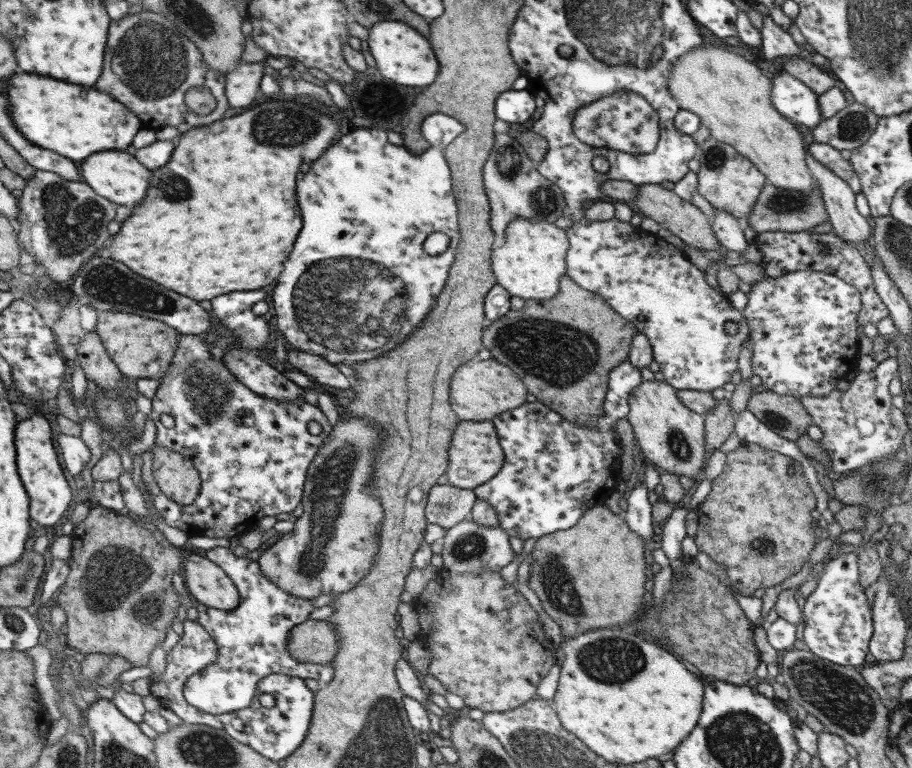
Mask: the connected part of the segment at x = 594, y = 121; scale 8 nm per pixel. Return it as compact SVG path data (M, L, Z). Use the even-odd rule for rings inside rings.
M623 89L582 106L575 112L571 127L575 138L587 146L627 154L653 152L659 138L657 114L653 107L640 94Z

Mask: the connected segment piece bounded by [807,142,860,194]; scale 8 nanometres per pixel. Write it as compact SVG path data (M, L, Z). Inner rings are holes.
M822 142L811 143L807 148L809 153L819 164L827 167L835 176L838 176L847 186L857 194L860 192L860 182L858 176L853 172L850 162L840 155L839 150L835 150L828 144Z

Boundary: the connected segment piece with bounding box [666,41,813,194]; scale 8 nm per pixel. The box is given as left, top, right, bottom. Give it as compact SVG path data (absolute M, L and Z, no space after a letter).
M706 41L689 50L687 54L678 57L672 64L666 87L669 94L676 100L679 108L687 110L699 117L701 125L707 128L711 137L719 142L732 146L764 176L766 183L785 190L809 192L813 184L806 167L806 152L803 148L801 135L787 120L779 115L770 101L770 79L765 77L761 70L745 57L741 57L729 49L713 46Z

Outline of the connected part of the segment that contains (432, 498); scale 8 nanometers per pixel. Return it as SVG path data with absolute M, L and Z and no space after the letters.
M442 480L428 492L424 518L447 530L468 518L475 500L473 490L456 488Z

